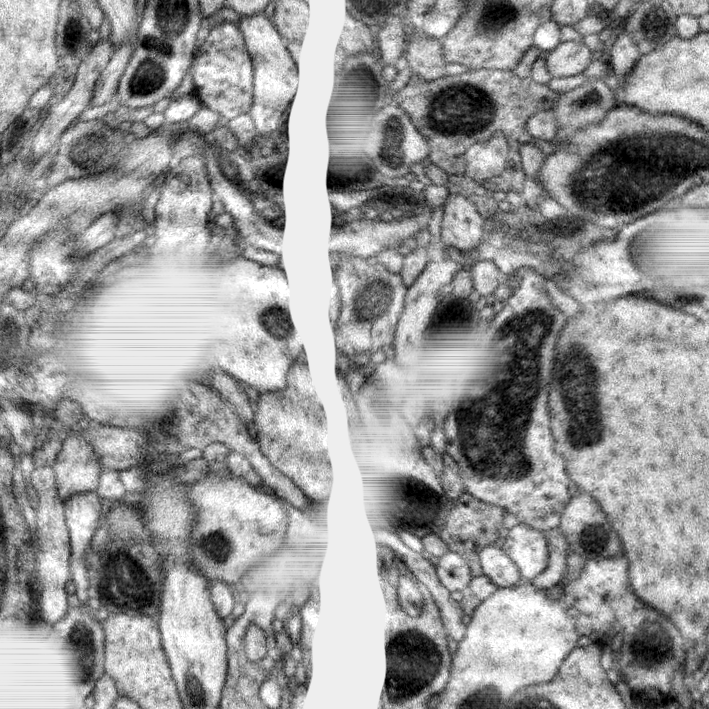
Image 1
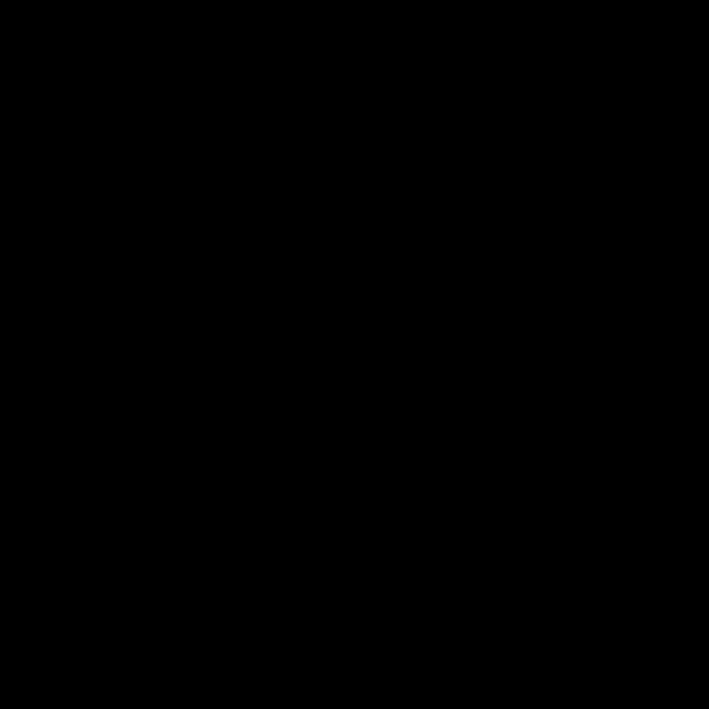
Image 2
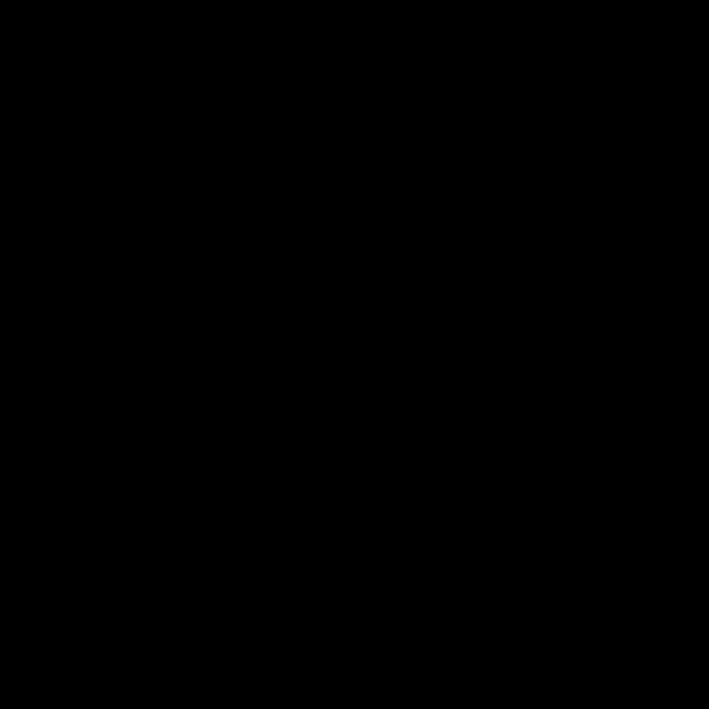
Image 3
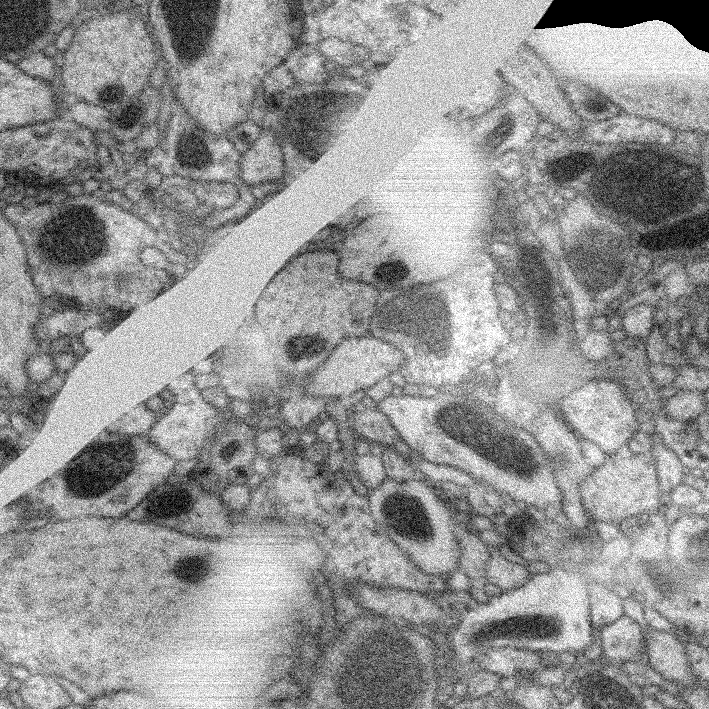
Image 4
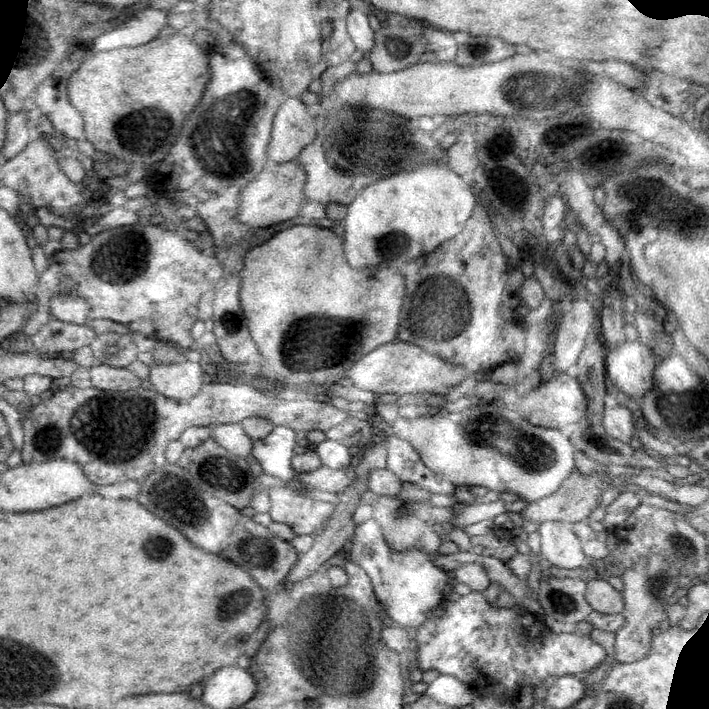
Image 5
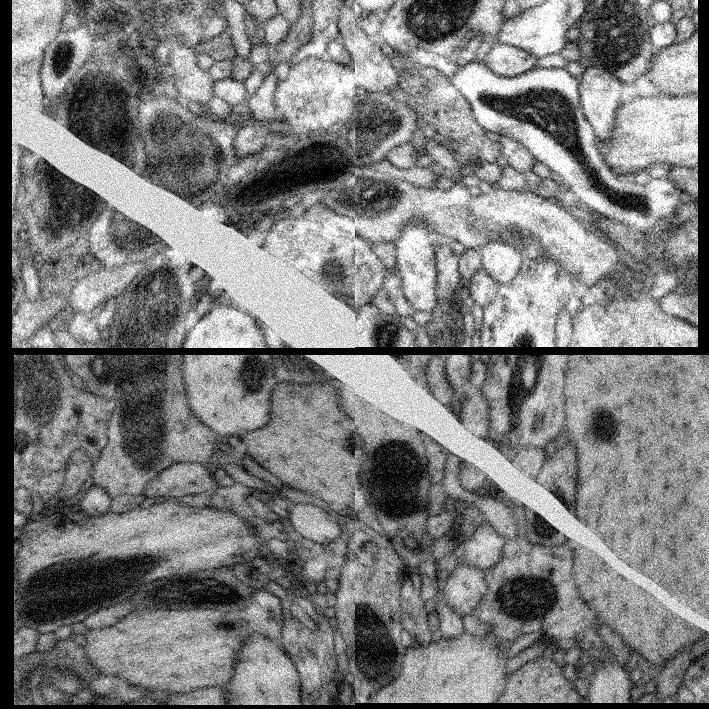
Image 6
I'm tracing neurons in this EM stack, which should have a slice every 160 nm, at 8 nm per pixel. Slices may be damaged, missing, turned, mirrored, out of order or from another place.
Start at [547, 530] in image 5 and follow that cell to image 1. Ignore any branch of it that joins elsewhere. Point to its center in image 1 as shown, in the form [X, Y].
[568, 58]

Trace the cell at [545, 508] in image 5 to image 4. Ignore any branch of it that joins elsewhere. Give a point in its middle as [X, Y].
[628, 485]

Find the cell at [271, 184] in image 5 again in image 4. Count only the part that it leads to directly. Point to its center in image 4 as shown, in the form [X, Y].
[263, 163]

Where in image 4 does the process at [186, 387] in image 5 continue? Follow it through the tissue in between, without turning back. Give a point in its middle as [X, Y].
[186, 429]

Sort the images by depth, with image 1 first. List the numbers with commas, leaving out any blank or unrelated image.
1, 6, 4, 5

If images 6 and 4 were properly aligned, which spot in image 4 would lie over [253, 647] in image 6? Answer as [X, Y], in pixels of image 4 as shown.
[79, 105]

